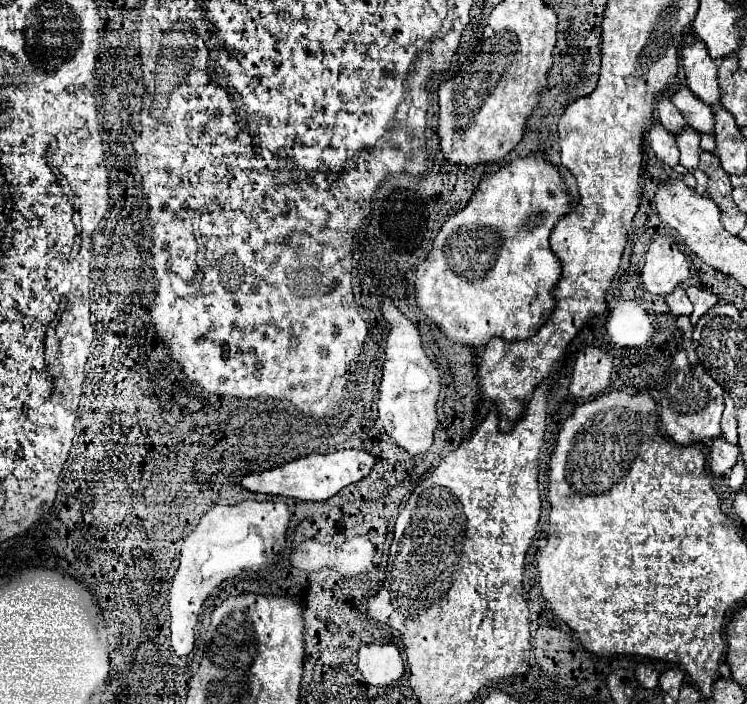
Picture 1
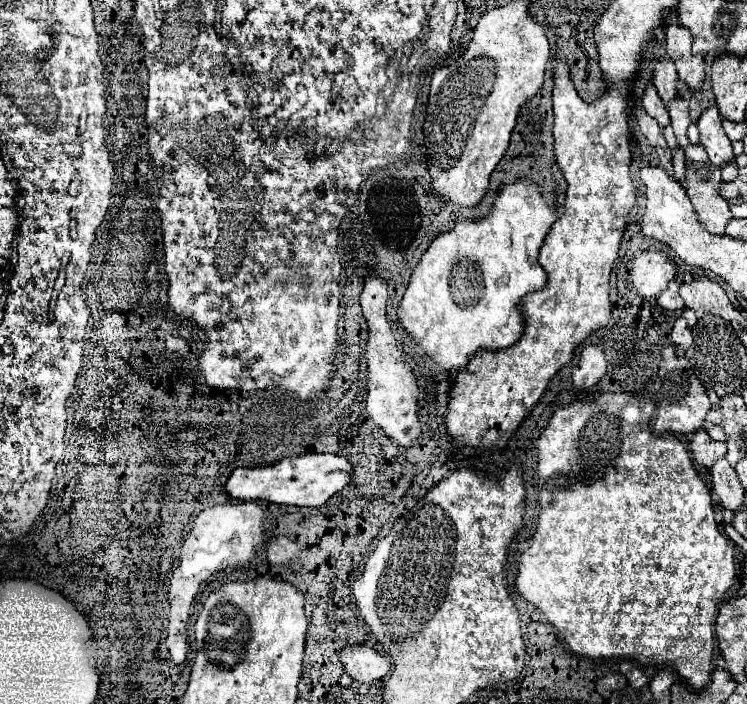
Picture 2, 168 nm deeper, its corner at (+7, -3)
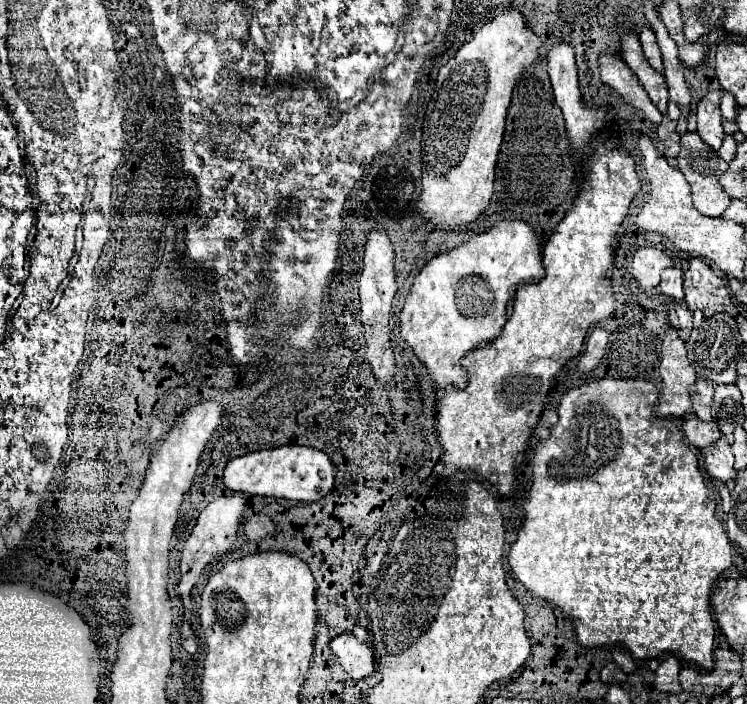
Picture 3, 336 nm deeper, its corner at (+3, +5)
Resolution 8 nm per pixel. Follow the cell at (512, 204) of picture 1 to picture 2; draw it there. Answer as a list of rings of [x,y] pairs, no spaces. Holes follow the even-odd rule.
[[[518,180],[502,188],[496,196],[494,210],[484,220],[460,222],[454,230],[440,234],[430,244],[420,258],[420,264],[414,268],[396,314],[402,328],[442,370],[456,374],[464,370],[470,356],[478,350],[502,350],[522,336],[524,318],[520,316],[516,302],[530,292],[542,290],[546,284],[546,272],[538,264],[538,250],[554,222],[556,214],[544,202],[538,186],[530,180]]]

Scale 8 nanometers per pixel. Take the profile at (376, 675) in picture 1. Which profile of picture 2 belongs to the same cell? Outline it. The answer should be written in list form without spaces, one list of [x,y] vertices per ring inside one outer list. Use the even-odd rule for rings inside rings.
[[[346,646],[338,652],[342,668],[350,674],[352,680],[372,684],[384,678],[390,672],[390,662],[386,656],[380,656],[376,650],[366,646]]]

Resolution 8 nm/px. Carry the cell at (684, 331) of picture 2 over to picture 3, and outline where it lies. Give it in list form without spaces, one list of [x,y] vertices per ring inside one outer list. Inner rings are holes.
[[[674,302],[670,308],[670,324],[680,332],[680,338],[686,342],[692,334],[692,310],[684,302]]]

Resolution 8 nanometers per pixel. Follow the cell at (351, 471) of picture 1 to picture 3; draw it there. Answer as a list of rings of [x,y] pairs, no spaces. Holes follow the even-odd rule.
[[[282,446],[274,450],[260,450],[232,458],[224,468],[224,484],[234,492],[246,492],[252,496],[318,502],[332,490],[336,470],[338,466],[334,464],[334,460],[322,450],[308,446]]]

